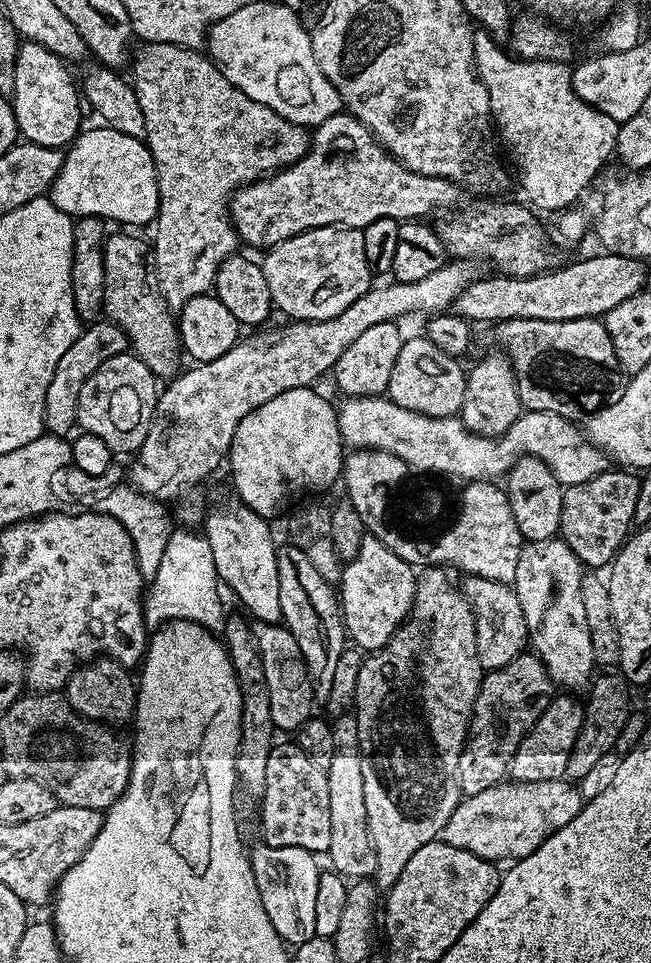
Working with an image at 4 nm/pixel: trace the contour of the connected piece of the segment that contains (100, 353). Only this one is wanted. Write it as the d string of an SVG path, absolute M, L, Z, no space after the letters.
M107 318L97 319L81 331L74 346L70 346L70 350L62 354L58 366L54 366L54 378L50 378L44 407L44 423L51 435L67 437L77 427L78 390L82 390L86 378L90 378L90 374L94 374L94 370L98 370L98 366L102 366L106 358L114 358L114 354L122 354L126 351L129 351L126 334Z

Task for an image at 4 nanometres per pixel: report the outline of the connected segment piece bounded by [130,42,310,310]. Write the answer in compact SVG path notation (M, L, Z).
M166 42L141 43L139 47L130 56L130 69L132 68L130 83L134 91L136 91L136 101L142 110L142 118L144 119L143 139L147 143L150 154L152 155L152 161L156 167L158 198L160 199L160 208L156 211L154 221L156 241L153 239L150 247L152 250L152 260L156 264L158 286L166 298L168 307L173 310L179 310L186 302L190 302L190 298L206 295L213 291L218 266L222 264L227 256L233 255L237 251L236 244L238 245L238 237L236 235L236 229L232 226L232 218L230 215L232 193L236 189L244 187L245 184L252 183L253 180L258 180L262 176L278 172L280 169L288 167L289 164L301 160L308 152L310 136L301 125L282 118L274 110L262 106L262 102L254 102L254 98L242 94L242 90L238 90L238 86L231 84L222 75L220 68L216 64L213 64L211 59L203 51L194 48L184 48L182 45L167 44Z

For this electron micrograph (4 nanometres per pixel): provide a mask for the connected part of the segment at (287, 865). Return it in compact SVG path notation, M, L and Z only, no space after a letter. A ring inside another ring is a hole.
M256 842L253 848L251 845L250 859L254 878L258 882L258 894L262 894L262 906L266 906L266 914L274 930L278 930L278 934L285 938L291 938L291 936L307 938L313 935L314 901L318 895L318 878L322 871L321 865L316 865L317 857L298 846L270 846L263 842Z

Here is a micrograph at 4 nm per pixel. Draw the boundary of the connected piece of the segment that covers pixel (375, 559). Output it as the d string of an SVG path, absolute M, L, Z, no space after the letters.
M364 535L362 546L358 546L358 554L343 565L338 581L344 631L357 649L368 654L377 652L400 629L400 623L412 609L417 575L413 565L398 558L398 554L394 554L394 550L390 550L390 546L383 544L377 536Z

